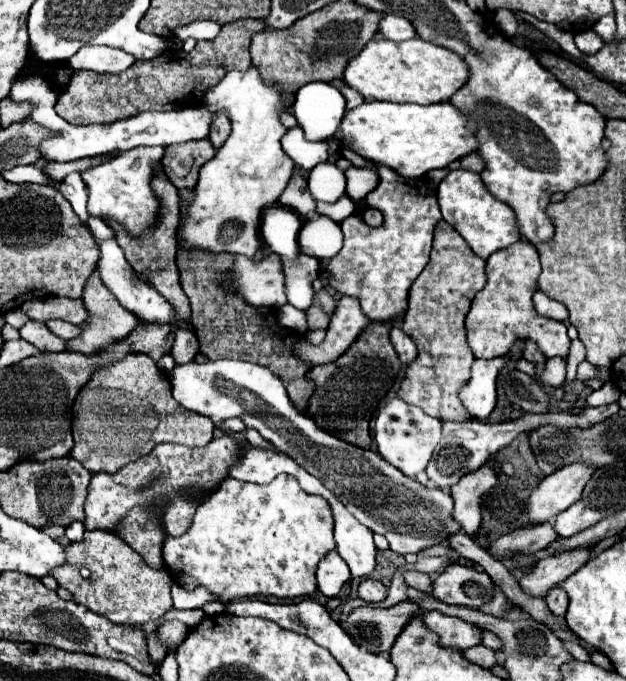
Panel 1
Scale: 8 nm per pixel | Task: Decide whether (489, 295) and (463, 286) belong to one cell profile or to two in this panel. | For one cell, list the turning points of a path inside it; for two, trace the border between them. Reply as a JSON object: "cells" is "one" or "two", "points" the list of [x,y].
{"cells":"two","points":[[475,359],[474,353],[467,341],[465,319],[470,311],[474,296],[486,285],[486,261]]}

